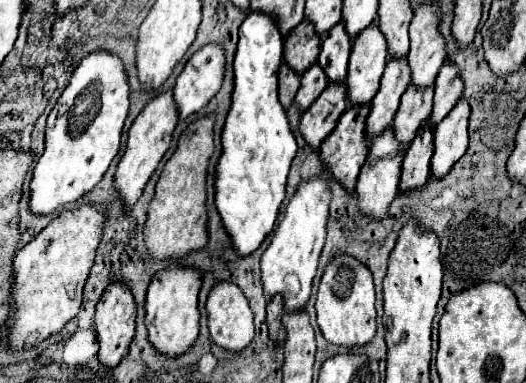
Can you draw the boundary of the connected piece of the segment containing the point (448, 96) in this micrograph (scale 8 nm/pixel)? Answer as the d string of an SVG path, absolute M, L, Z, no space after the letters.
M447 58L441 66L441 72L435 80L435 98L433 98L433 112L431 118L433 124L439 124L445 114L451 112L455 100L463 94L463 80L459 68Z

